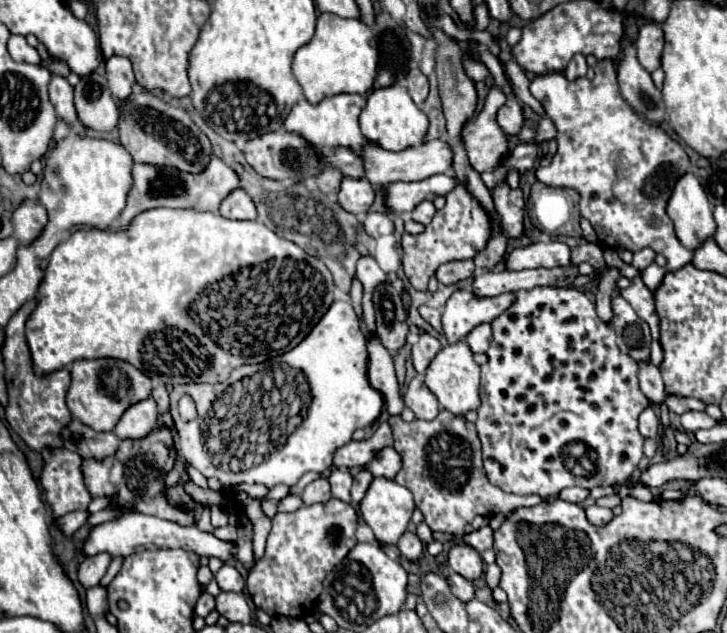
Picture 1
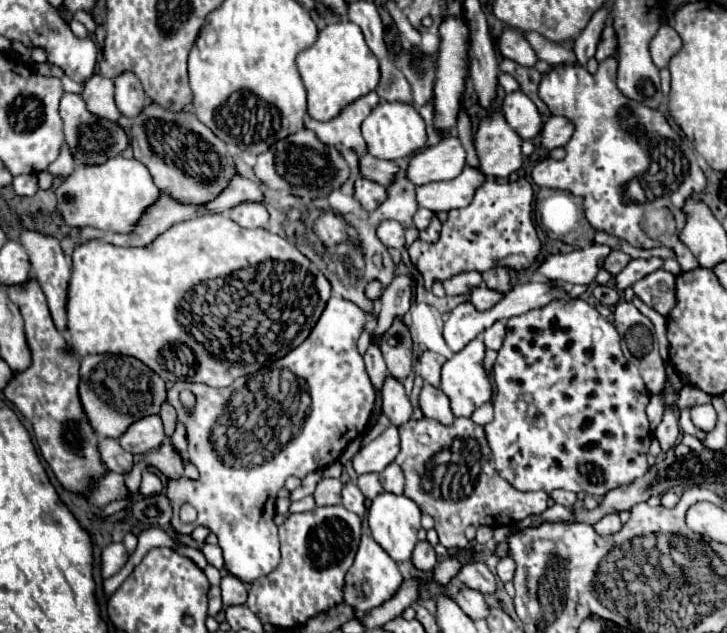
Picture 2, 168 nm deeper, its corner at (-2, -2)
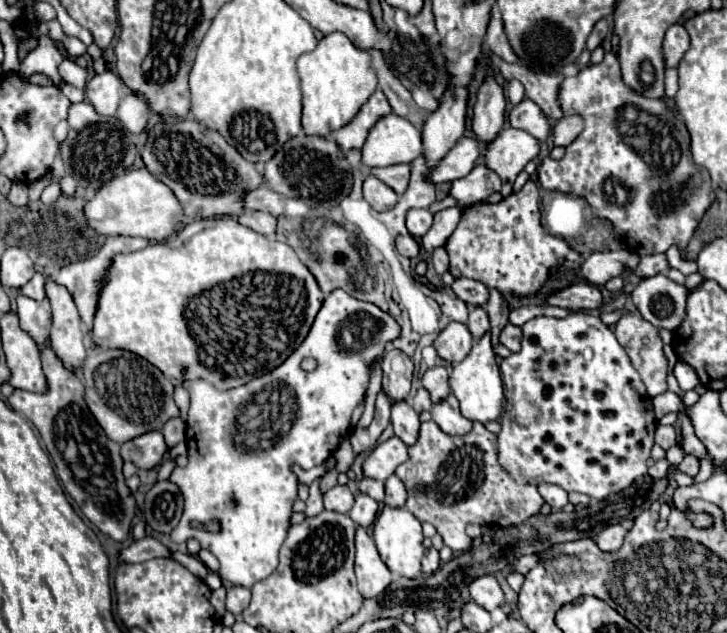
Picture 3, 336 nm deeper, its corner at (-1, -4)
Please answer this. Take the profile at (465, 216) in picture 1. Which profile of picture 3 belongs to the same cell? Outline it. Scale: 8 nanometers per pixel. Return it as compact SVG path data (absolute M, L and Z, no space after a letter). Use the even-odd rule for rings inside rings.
M527 181L521 191L503 197L499 203L481 201L463 209L459 225L447 239L445 249L449 253L449 273L455 279L469 277L501 293L533 295L549 271L563 263L569 245L543 231L539 223L539 187Z

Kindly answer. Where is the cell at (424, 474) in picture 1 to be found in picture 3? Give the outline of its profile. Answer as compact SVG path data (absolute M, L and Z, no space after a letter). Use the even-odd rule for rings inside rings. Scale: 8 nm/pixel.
M433 421L421 423L419 439L409 447L409 459L397 467L395 475L407 487L405 507L423 523L431 523L443 537L443 543L455 551L471 549L471 539L465 533L469 523L477 525L519 525L527 517L539 515L543 497L537 487L517 485L511 475L501 469L495 451L497 437L481 423L473 423L471 433L451 437L443 433Z

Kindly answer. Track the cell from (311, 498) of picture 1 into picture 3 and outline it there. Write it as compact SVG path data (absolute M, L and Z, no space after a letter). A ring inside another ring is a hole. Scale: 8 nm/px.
M335 485L327 493L323 493L323 503L325 503L325 509L329 511L347 513L353 507L353 495L347 489L347 485Z

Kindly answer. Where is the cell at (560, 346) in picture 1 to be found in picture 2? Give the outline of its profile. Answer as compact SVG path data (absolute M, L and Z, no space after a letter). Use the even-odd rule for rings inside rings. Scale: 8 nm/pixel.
M572 299L572 301L552 301L548 303L548 307L542 309L532 309L524 315L516 315L512 319L508 319L506 323L506 339L502 349L498 351L498 359L494 363L494 383L496 383L496 391L494 391L494 421L488 423L486 429L486 437L494 455L494 463L496 463L496 471L508 481L512 483L516 489L520 491L554 491L554 489L566 489L566 491L584 491L588 495L594 497L604 497L608 491L620 487L620 485L628 485L634 479L638 479L640 475L644 475L648 471L648 463L646 463L646 455L650 449L650 441L652 441L652 431L648 425L648 417L646 417L646 405L650 399L650 391L644 387L644 381L640 377L638 369L626 369L628 361L622 353L620 347L620 335L616 331L616 327L604 319L596 307L588 305L582 299Z

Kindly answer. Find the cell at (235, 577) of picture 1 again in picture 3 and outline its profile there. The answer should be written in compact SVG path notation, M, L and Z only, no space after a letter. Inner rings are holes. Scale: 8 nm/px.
M229 587L227 589L227 611L231 611L235 617L239 617L243 613L243 609L249 605L251 601L251 591L245 587Z

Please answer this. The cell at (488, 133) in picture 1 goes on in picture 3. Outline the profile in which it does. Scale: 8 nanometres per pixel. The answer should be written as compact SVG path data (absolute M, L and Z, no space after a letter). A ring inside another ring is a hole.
M505 127L499 131L499 135L487 143L485 151L485 165L495 171L501 181L501 195L511 193L511 185L515 177L523 171L527 161L535 159L539 155L539 141L531 137L527 131Z

